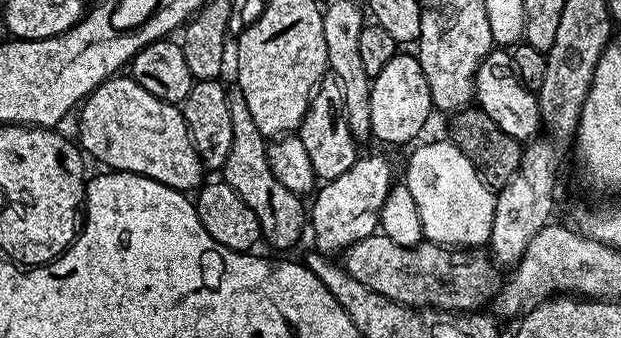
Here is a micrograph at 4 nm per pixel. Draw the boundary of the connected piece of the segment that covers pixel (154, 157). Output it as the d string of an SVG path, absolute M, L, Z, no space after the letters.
M113 77L95 87L79 108L79 115L79 146L85 156L93 155L105 163L105 168L145 175L185 193L195 192L205 182L206 168L196 152L183 110L146 93L131 77Z

